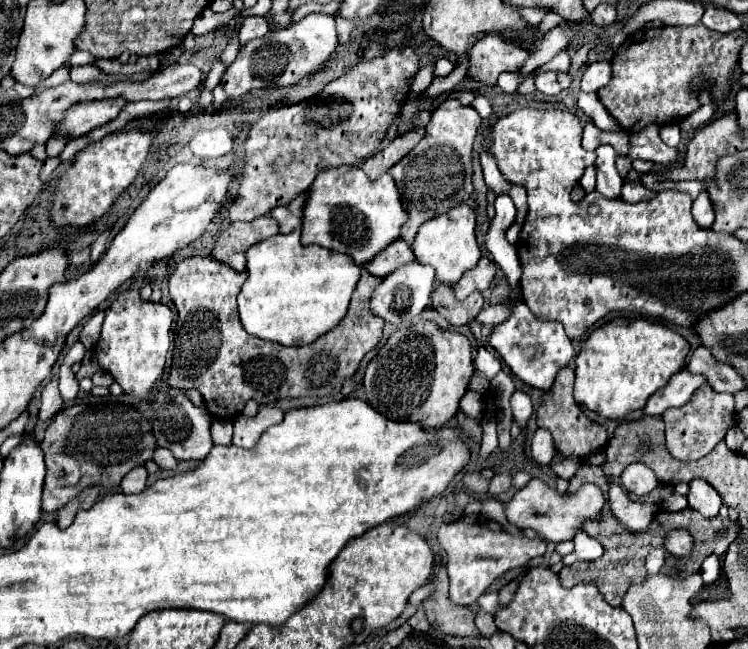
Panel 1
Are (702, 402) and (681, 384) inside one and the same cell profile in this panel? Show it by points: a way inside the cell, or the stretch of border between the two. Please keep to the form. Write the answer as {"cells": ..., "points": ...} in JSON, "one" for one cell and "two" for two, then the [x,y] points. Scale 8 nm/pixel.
{"cells":"two","points":[[662,415],[670,408],[682,407],[693,397],[694,392],[698,388],[703,387],[707,383]]}

